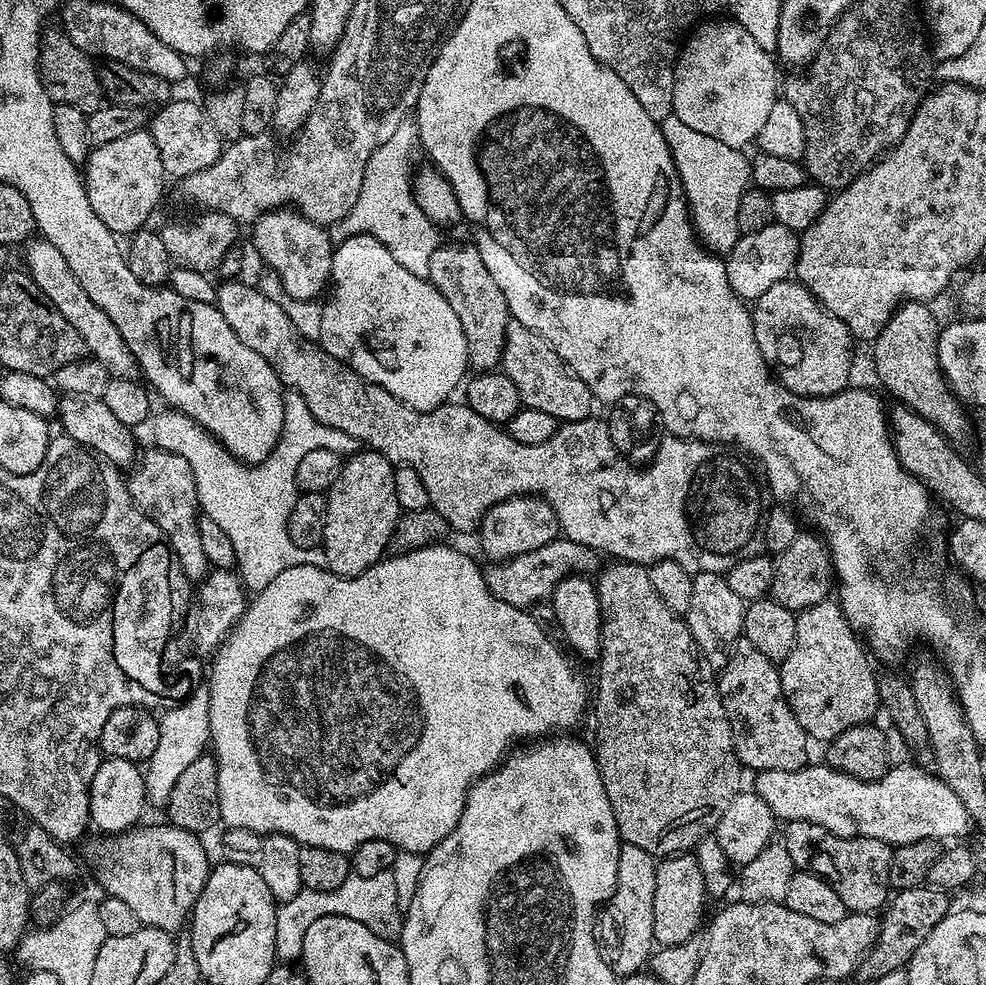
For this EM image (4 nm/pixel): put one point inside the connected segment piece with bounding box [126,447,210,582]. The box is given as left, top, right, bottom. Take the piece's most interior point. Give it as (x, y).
(162, 485)

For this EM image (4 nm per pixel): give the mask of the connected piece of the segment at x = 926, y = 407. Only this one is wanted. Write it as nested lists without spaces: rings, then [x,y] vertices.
[[[905,302],[897,308],[896,312],[886,322],[886,326],[876,335],[874,347],[876,347],[876,376],[897,396],[901,405],[907,406],[922,418],[933,424],[943,436],[949,441],[957,442],[968,432],[968,416],[965,405],[960,403],[960,399],[953,394],[949,388],[947,380],[944,379],[944,371],[940,368],[940,358],[938,356],[938,323],[932,317],[932,312],[927,303]]]

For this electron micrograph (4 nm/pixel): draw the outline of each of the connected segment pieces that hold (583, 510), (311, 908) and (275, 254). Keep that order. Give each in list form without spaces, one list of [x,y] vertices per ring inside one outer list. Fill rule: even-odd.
[[[240,278],[225,279],[223,281],[224,285],[217,290],[216,297],[214,297],[214,303],[220,309],[222,318],[226,318],[226,322],[230,322],[230,330],[234,330],[234,334],[238,334],[238,338],[242,338],[242,342],[246,342],[246,346],[250,346],[250,350],[254,350],[254,354],[262,354],[262,358],[266,362],[270,362],[270,366],[278,374],[278,378],[285,389],[302,394],[306,406],[310,406],[310,414],[314,414],[314,418],[318,422],[322,422],[334,430],[342,430],[342,434],[350,434],[350,438],[354,438],[361,445],[367,446],[371,451],[382,454],[394,466],[418,470],[422,483],[426,486],[426,494],[430,494],[431,508],[438,514],[442,514],[442,518],[446,518],[449,529],[456,531],[457,528],[460,532],[468,532],[472,528],[473,531],[494,505],[501,504],[504,500],[511,500],[514,496],[539,496],[541,500],[546,500],[554,510],[554,514],[560,523],[560,531],[567,539],[578,542],[587,548],[594,548],[600,554],[609,552],[612,558],[620,562],[647,566],[655,564],[658,560],[676,560],[678,566],[682,566],[687,572],[693,574],[697,572],[726,574],[739,560],[744,560],[747,556],[753,555],[752,543],[755,540],[757,543],[758,529],[762,524],[760,492],[756,489],[756,480],[752,477],[751,470],[739,460],[741,457],[735,451],[718,444],[709,444],[707,440],[686,440],[679,436],[669,435],[668,440],[661,442],[660,449],[657,450],[656,457],[653,458],[652,465],[649,468],[631,468],[630,465],[624,464],[625,457],[620,449],[616,447],[614,441],[611,440],[607,423],[603,419],[589,418],[575,420],[569,424],[561,423],[557,427],[556,433],[546,442],[538,442],[538,446],[526,446],[515,440],[513,436],[508,435],[501,425],[491,424],[464,402],[460,402],[460,404],[445,402],[439,408],[429,412],[419,412],[410,406],[406,406],[406,402],[394,398],[394,394],[390,394],[382,386],[372,384],[370,381],[361,378],[354,369],[346,367],[341,360],[334,358],[325,348],[321,348],[319,343],[312,341],[311,344],[310,341],[303,340],[300,337],[299,330],[296,329],[295,322],[288,317],[287,310],[278,301],[271,300],[266,293],[259,292],[258,289],[251,288],[250,285],[243,284],[242,281],[243,279]]]
[[[392,871],[384,872],[374,878],[362,878],[350,874],[338,890],[319,892],[302,888],[294,898],[281,901],[276,909],[275,944],[276,957],[282,962],[297,961],[302,952],[302,939],[310,928],[312,922],[318,922],[318,918],[327,916],[354,916],[363,920],[364,925],[374,934],[378,934],[384,940],[399,941],[400,931],[404,925],[402,905],[396,897],[394,886],[394,874]]]
[[[273,210],[259,216],[251,225],[250,231],[257,254],[276,271],[276,276],[290,299],[312,300],[320,291],[323,293],[329,287],[334,241],[321,225],[295,210]]]

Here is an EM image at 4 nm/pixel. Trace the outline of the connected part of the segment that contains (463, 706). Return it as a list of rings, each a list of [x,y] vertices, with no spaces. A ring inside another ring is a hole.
[[[447,543],[431,544],[422,550],[408,553],[406,556],[389,555],[383,560],[379,560],[372,568],[367,568],[360,576],[342,577],[335,576],[329,572],[327,567],[319,564],[303,564],[294,566],[290,570],[282,570],[270,586],[266,586],[261,592],[255,593],[251,597],[250,603],[245,607],[243,616],[237,620],[232,631],[223,644],[216,649],[212,664],[212,677],[206,681],[206,687],[210,694],[210,748],[216,757],[218,766],[218,802],[220,803],[220,819],[229,828],[245,828],[254,830],[261,834],[279,834],[288,836],[297,844],[303,846],[322,846],[326,850],[335,852],[351,853],[362,842],[370,842],[373,838],[386,838],[393,846],[401,852],[419,852],[427,854],[438,842],[442,842],[458,826],[458,818],[464,809],[464,803],[468,797],[468,792],[472,785],[482,776],[487,776],[493,768],[497,767],[505,759],[506,753],[517,742],[528,742],[533,738],[544,738],[557,730],[572,730],[572,727],[584,716],[584,707],[590,704],[590,688],[584,685],[582,677],[576,673],[574,665],[568,661],[569,653],[565,651],[559,643],[555,644],[534,621],[528,617],[529,613],[522,608],[515,608],[506,602],[499,600],[484,580],[484,572],[470,557],[464,552],[459,552],[456,548],[447,548]],[[256,720],[264,720],[264,744],[260,741],[260,728],[256,725]]]

